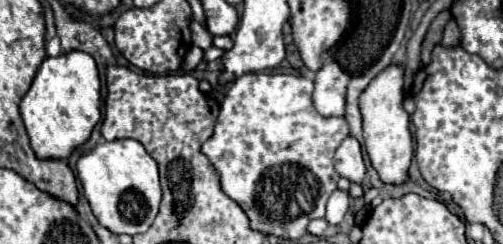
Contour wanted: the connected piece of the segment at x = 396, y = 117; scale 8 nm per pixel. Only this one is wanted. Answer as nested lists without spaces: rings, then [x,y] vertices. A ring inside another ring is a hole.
[[[389,65],[379,71],[379,75],[371,79],[371,83],[363,89],[363,95],[359,95],[365,149],[381,181],[385,183],[403,183],[407,179],[407,169],[413,159],[409,115],[403,109],[403,77],[405,69],[401,65]]]

